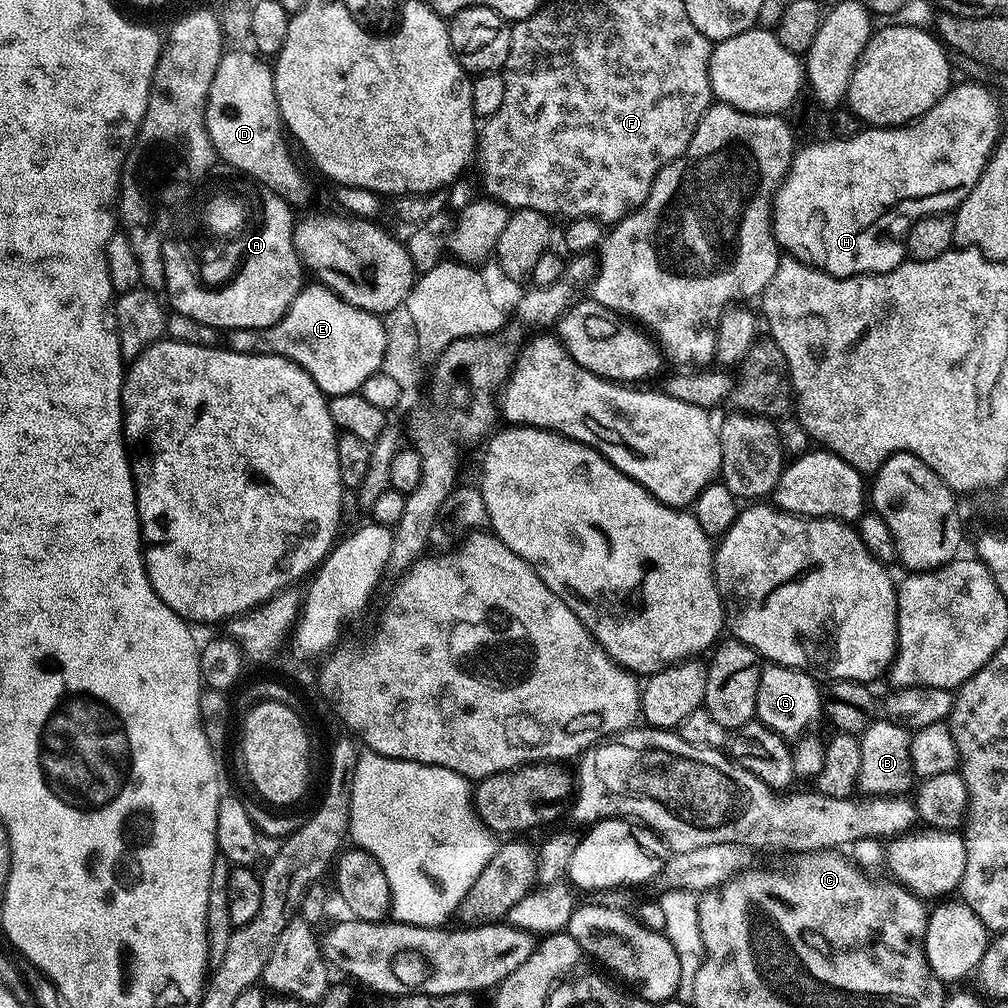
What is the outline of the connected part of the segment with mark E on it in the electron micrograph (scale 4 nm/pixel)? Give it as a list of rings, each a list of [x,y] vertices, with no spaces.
[[[319,282],[305,283],[288,312],[274,326],[264,329],[258,354],[284,356],[314,378],[316,385],[331,398],[359,392],[370,374],[385,367],[388,332],[379,315],[350,306]]]

